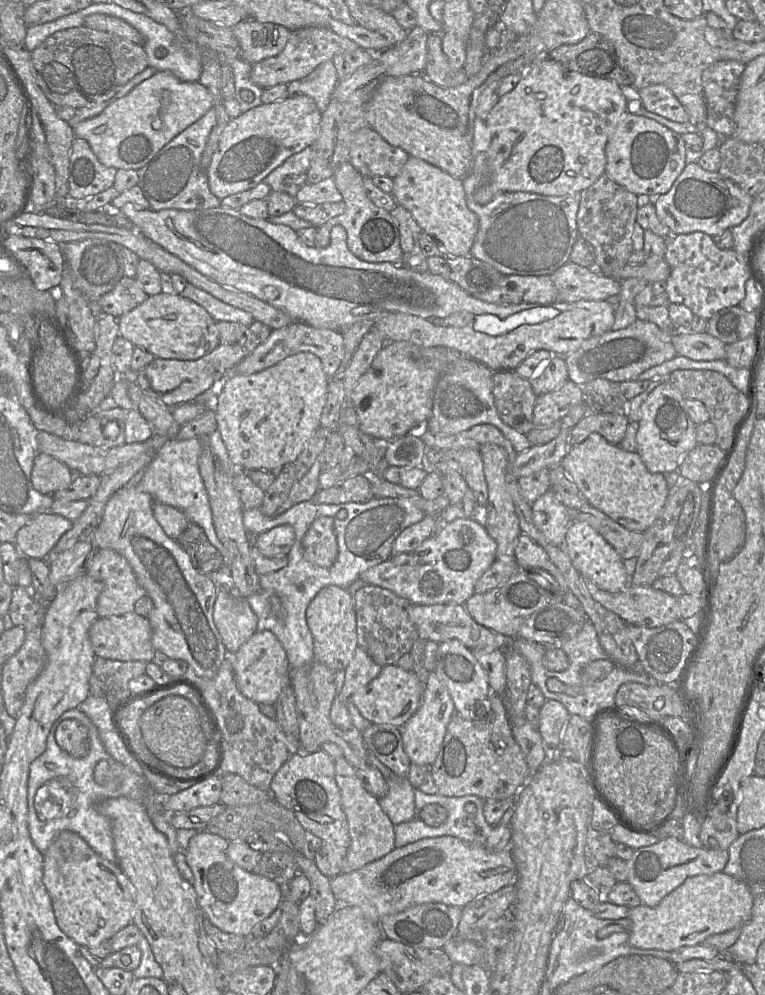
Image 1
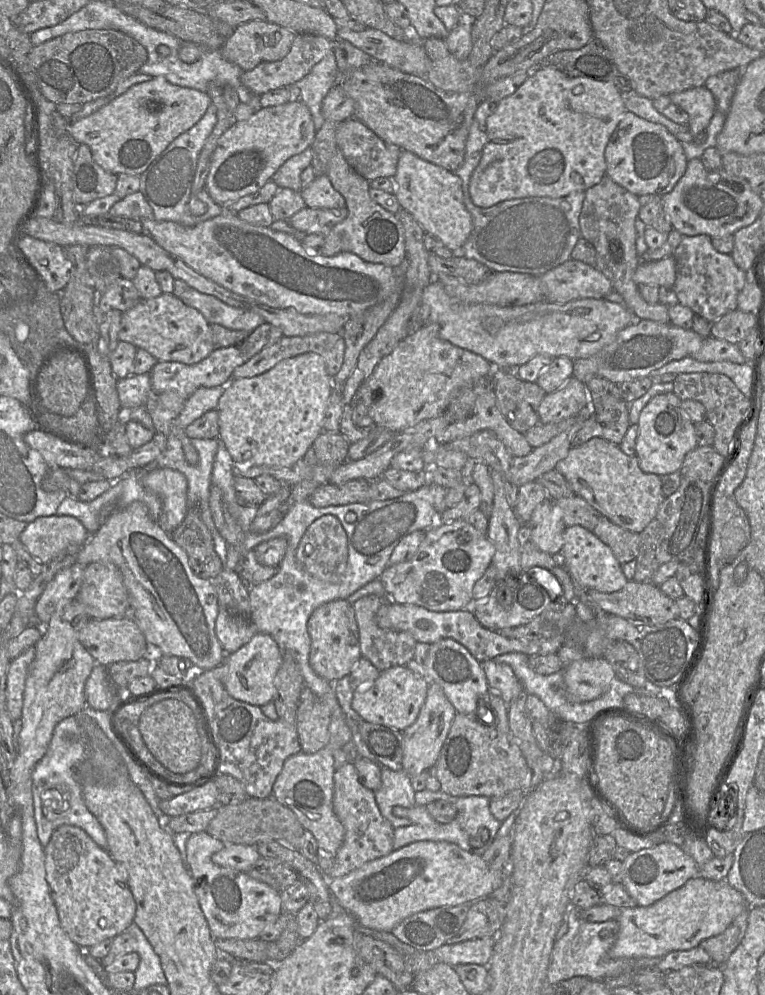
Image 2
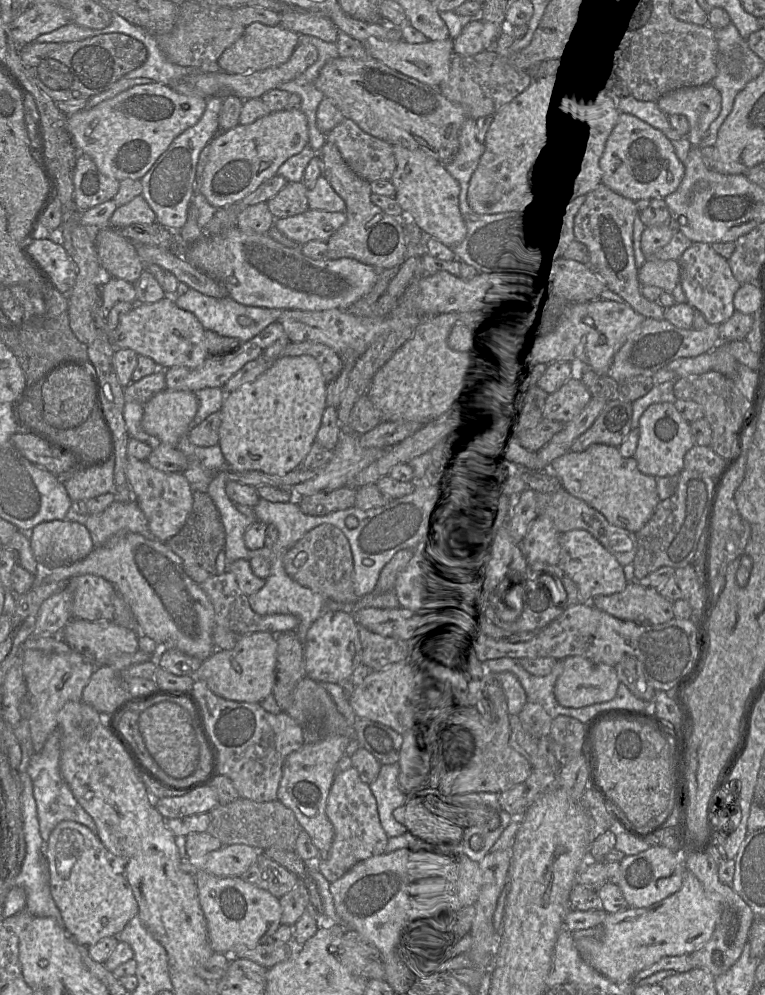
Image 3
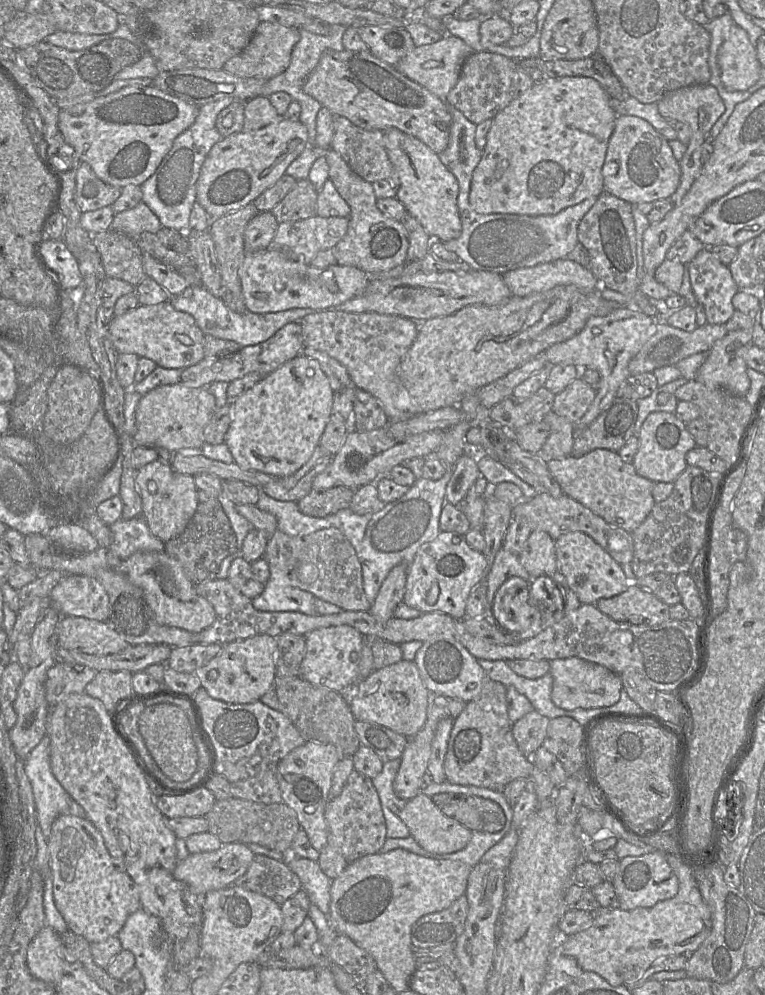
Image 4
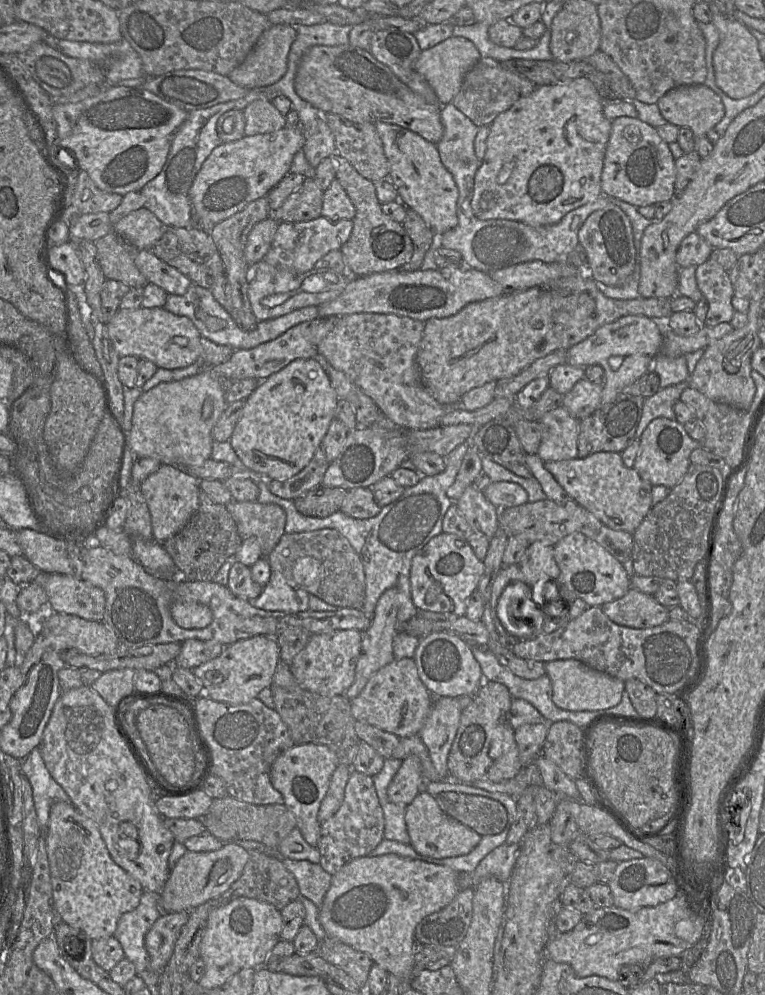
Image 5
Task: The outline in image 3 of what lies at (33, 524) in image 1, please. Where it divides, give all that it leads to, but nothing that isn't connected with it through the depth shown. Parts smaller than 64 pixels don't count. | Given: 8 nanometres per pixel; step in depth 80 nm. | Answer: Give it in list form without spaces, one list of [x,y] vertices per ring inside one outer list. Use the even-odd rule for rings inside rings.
[[[67,519],[40,523],[28,536],[42,570],[76,562],[95,548],[88,529]]]

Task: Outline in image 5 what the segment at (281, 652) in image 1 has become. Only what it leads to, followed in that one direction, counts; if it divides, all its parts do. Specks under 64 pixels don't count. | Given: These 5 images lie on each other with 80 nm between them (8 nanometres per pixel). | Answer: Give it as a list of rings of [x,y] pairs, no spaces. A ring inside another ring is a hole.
[[[254,636],[246,640],[240,640],[234,644],[224,646],[221,654],[194,668],[193,673],[202,684],[204,694],[210,699],[230,705],[247,704],[258,698],[258,694],[265,688],[270,687],[278,663],[280,661],[279,646],[274,637]]]

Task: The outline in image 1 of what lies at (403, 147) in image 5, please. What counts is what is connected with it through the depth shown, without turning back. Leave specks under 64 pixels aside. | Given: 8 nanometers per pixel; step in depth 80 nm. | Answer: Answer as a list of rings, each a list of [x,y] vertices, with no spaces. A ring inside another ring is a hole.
[[[410,156],[393,180],[394,189],[391,194],[398,205],[410,211],[424,233],[432,236],[450,257],[470,254],[478,231],[478,217],[467,206],[462,179]]]

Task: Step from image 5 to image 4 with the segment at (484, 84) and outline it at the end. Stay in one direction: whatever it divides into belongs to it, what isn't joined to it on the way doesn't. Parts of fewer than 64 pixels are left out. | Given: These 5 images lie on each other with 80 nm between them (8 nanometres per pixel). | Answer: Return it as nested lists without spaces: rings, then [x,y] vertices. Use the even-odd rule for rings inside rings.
[[[488,51],[473,52],[464,61],[458,81],[448,93],[446,103],[477,125],[487,119],[493,119],[534,83],[535,81],[515,63],[515,60]]]

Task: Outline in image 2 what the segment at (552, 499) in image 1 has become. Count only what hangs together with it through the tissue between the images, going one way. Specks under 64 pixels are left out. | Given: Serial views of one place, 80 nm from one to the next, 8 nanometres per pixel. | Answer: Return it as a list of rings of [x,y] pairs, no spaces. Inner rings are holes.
[[[546,499],[536,507],[529,523],[527,525],[522,525],[522,538],[523,541],[529,541],[541,551],[552,556],[557,556],[559,559],[559,553],[564,545],[563,533],[565,529],[566,525],[554,501]]]

